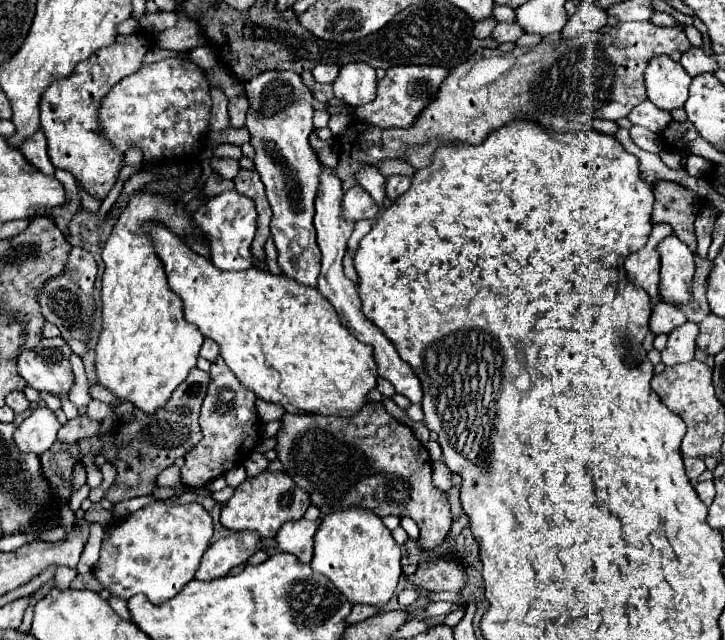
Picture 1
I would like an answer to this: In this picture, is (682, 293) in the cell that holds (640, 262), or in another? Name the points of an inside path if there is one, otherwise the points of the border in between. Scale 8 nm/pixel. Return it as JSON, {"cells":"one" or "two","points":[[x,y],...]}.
{"cells":"two","points":[[659,301],[661,256],[657,253],[657,247],[664,238],[674,235]]}

